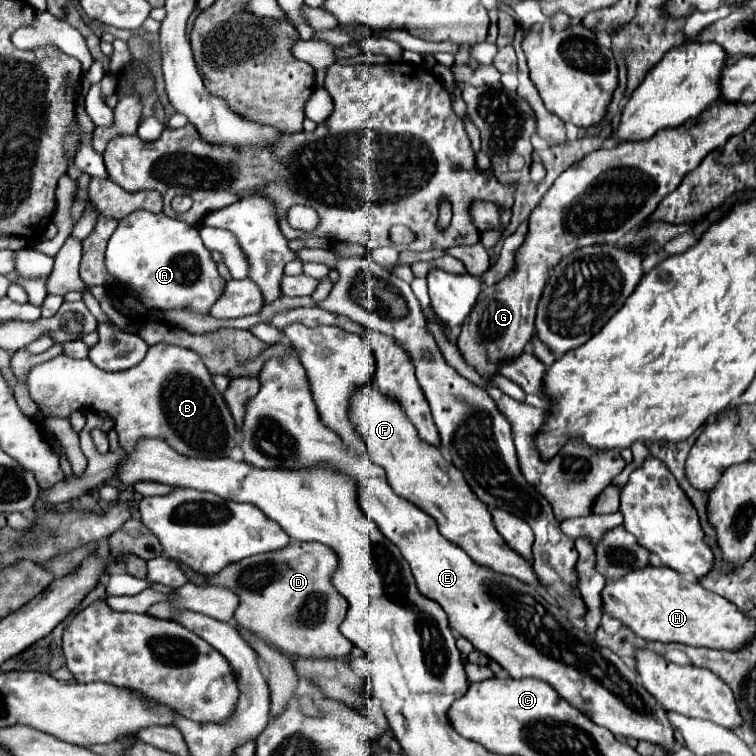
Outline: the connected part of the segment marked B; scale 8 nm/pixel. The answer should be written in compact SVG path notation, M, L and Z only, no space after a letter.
M154 344L148 348L146 358L122 372L106 372L94 366L88 358L76 360L70 356L56 356L44 364L38 364L28 374L28 388L32 400L38 404L40 412L50 418L70 418L76 410L96 410L106 412L116 420L116 432L120 446L130 452L140 438L160 438L166 440L176 452L184 456L228 456L236 446L236 424L222 398L222 394L212 384L212 374L206 372L202 358L196 352L178 348L172 344Z

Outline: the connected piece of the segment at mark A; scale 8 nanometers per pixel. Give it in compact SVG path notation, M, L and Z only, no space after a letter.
M146 210L132 212L130 216L120 220L120 224L106 248L106 268L114 276L114 280L134 286L142 296L142 304L150 310L190 308L194 312L208 314L208 308L218 300L218 296L222 294L222 288L226 284L226 280L218 274L218 268L210 256L210 250L202 244L198 228L194 228L182 220L168 218L166 214L154 214L154 212L146 212Z

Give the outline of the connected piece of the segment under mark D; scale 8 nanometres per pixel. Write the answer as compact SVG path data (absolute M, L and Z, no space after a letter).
M292 542L282 550L250 556L246 560L240 560L238 564L228 564L222 572L218 572L216 576L210 576L208 584L232 588L232 592L240 598L240 604L232 616L232 622L256 634L258 638L266 640L282 654L288 654L294 658L344 658L350 654L352 642L346 640L338 630L338 626L342 624L348 612L348 602L332 586L330 578L336 566L338 566L336 552L326 548L324 544Z

